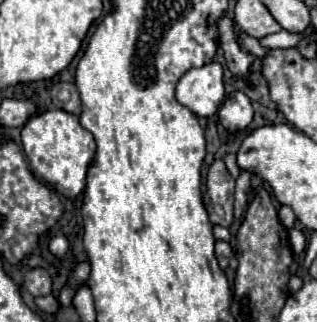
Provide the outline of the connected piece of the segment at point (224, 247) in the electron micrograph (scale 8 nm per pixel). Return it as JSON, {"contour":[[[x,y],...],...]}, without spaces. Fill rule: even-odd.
{"contour":[[[217,240],[215,242],[215,256],[219,260],[219,266],[221,268],[227,268],[229,266],[229,260],[233,256],[233,248],[229,246],[229,242],[223,242],[223,240]]]}

